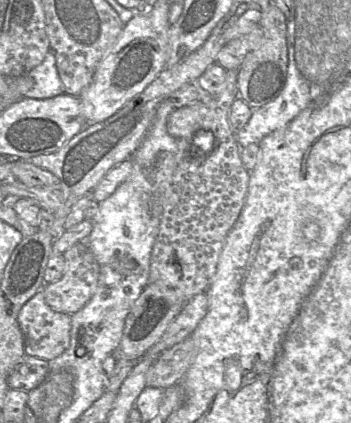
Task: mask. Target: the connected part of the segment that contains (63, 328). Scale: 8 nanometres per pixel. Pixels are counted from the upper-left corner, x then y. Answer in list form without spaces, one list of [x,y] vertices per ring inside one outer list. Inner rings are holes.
[[[43,290],[24,304],[17,320],[26,354],[49,361],[69,346],[71,315],[52,309],[44,300]]]

